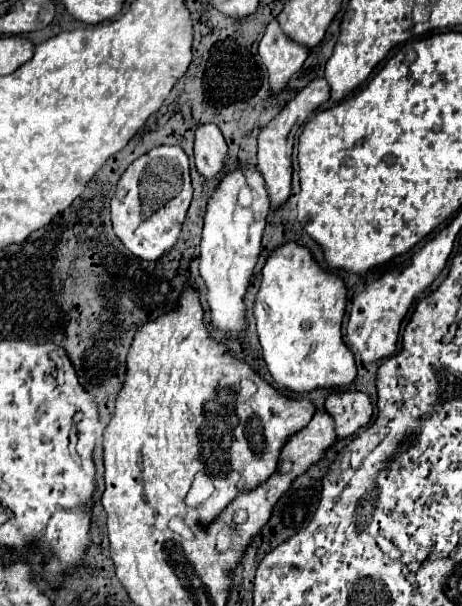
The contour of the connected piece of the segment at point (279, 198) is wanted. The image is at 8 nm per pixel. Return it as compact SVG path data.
M315 79L303 91L299 91L297 97L293 101L289 101L283 107L283 111L267 127L261 129L257 167L259 167L259 171L261 171L263 179L265 179L265 187L267 187L267 193L269 193L269 205L271 205L273 211L279 209L291 195L291 173L293 173L293 169L291 169L291 149L293 149L297 129L327 99L329 99L329 87L327 87L325 79Z

